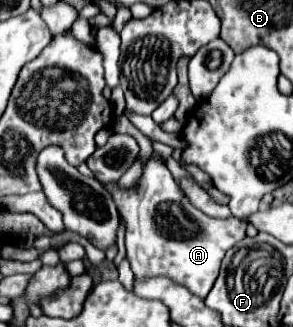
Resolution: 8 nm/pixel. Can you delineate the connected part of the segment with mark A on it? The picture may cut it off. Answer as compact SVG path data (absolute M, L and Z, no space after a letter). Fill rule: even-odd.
M159 153L151 155L143 167L143 175L131 189L123 189L117 183L109 183L105 189L111 193L127 223L125 247L129 251L129 263L135 277L169 277L205 299L217 279L225 251L245 237L247 225L235 217L213 219L195 209L173 181L173 175Z

